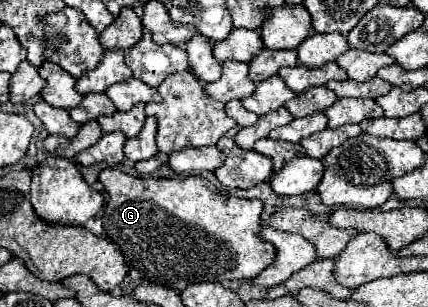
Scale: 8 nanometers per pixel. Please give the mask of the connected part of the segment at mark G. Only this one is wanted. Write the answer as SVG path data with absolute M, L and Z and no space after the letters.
M105 168L99 174L99 182L105 186L109 198L101 218L105 236L119 244L127 264L139 270L149 282L185 290L191 282L251 280L275 260L275 246L259 236L259 214L263 212L261 200L245 200L237 196L227 198L211 190L201 176L135 178L117 168Z

